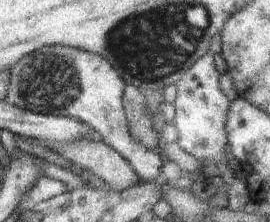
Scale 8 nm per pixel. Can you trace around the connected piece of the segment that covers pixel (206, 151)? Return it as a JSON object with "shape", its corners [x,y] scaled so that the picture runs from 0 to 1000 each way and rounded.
{"shape":[[[778,239],[744,252],[652,374],[652,446],[626,477],[637,509],[637,554],[659,590],[659,649],[696,694],[737,716],[800,730],[804,766],[815,761],[830,658],[844,640],[837,622],[837,523],[856,459],[815,401],[819,333],[793,297],[793,257]]]}

